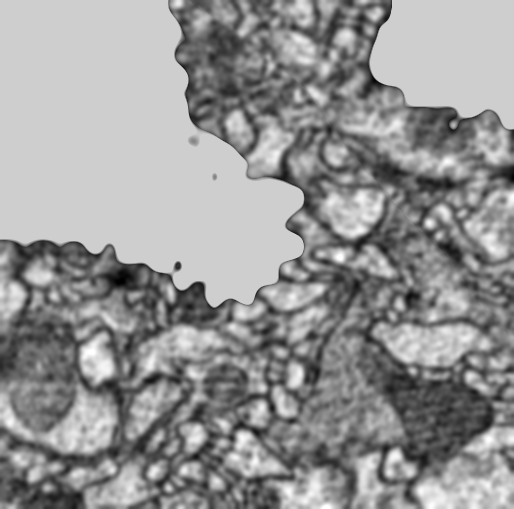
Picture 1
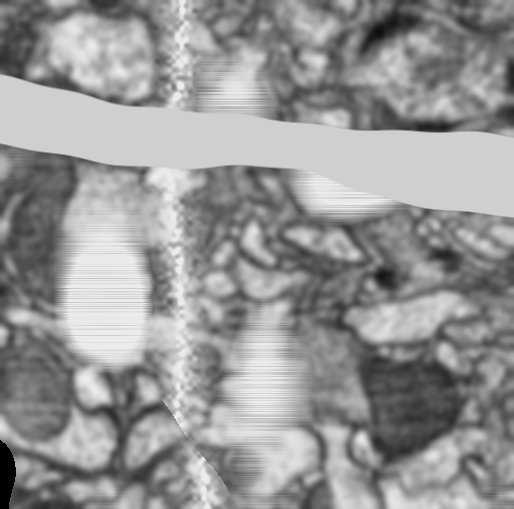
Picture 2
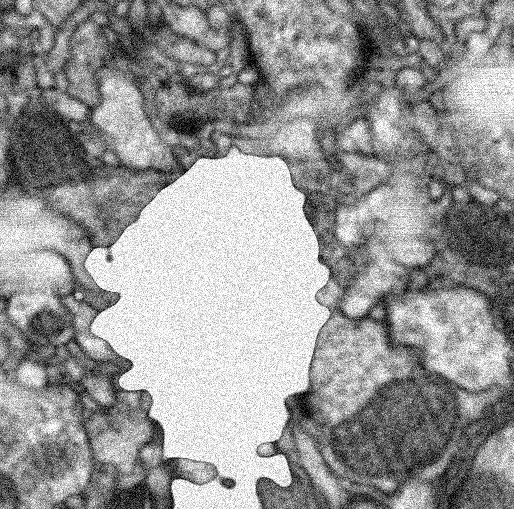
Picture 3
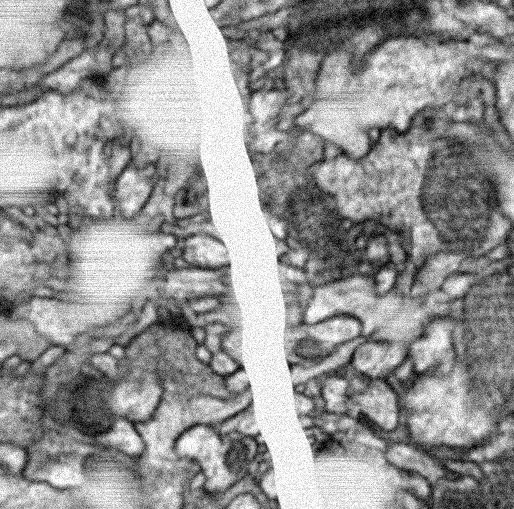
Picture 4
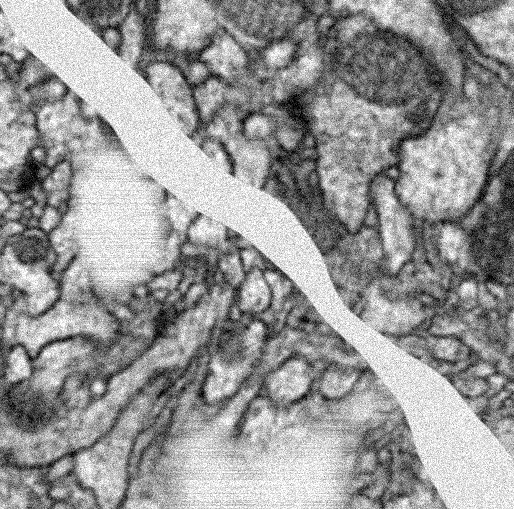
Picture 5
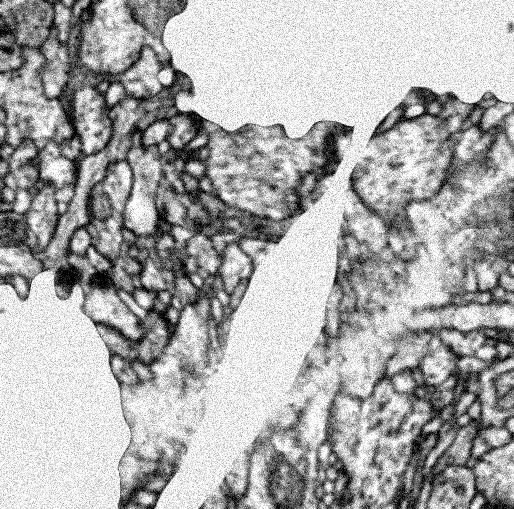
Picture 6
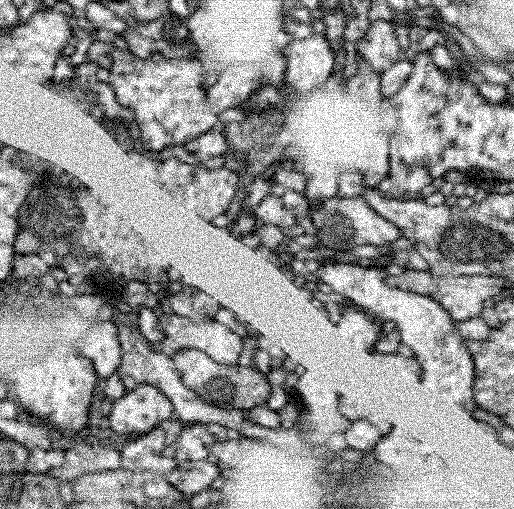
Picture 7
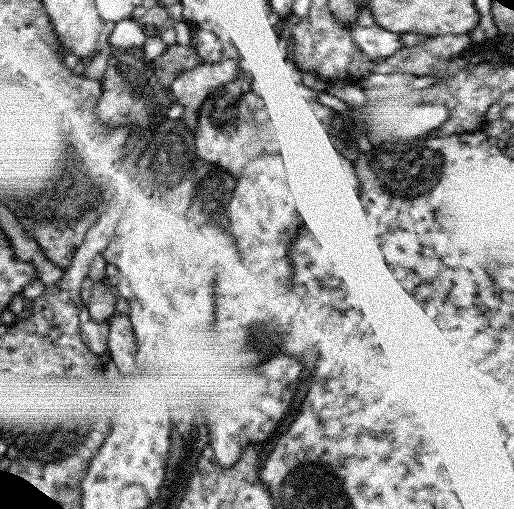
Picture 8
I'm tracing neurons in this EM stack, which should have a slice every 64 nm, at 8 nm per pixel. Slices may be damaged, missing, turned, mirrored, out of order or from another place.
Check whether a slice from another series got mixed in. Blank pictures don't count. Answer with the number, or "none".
8

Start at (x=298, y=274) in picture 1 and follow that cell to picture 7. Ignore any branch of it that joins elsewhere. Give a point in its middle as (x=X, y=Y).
(x=273, y=211)

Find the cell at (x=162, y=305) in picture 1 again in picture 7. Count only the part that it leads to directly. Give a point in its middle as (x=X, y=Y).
(x=149, y=323)

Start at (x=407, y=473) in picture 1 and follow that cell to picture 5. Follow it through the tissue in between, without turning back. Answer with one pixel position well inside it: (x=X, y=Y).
(x=15, y=368)

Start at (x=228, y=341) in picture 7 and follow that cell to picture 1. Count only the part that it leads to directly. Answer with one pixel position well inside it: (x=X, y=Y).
(x=154, y=358)

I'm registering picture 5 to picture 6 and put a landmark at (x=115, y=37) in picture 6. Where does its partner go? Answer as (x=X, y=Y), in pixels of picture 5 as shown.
(x=194, y=13)

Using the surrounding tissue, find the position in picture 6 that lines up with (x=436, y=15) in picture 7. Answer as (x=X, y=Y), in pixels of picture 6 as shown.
(x=460, y=421)

